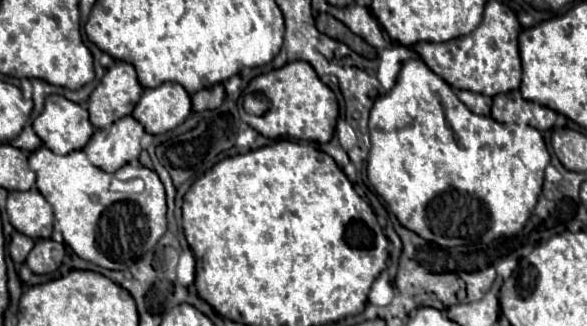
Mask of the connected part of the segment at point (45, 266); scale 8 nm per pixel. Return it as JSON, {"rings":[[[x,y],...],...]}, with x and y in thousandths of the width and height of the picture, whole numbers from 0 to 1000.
{"rings":[[[66,733],[56,770],[46,782],[46,813],[56,837],[90,837],[111,788],[111,752],[90,733]]]}

